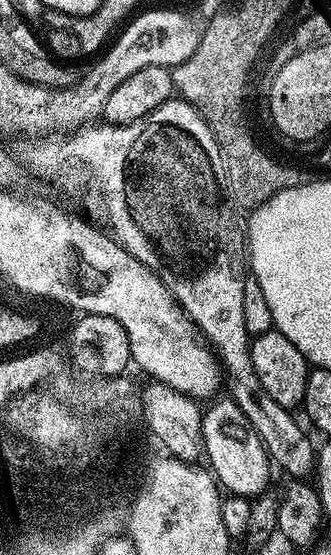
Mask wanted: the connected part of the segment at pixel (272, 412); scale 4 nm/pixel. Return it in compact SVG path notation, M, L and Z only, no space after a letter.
M174 96L167 99L163 104L159 104L154 110L147 112L139 120L128 122L122 126L85 124L80 128L74 129L69 134L71 135L70 138L57 138L54 142L33 142L30 146L22 148L22 159L20 158L20 161L22 163L25 161L35 173L46 174L49 178L58 178L61 182L67 181L69 174L73 174L77 170L77 182L79 185L85 186L85 194L89 197L89 206L93 209L94 216L92 215L92 217L94 219L102 218L106 222L104 225L113 239L129 252L131 256L138 258L152 274L157 274L161 283L171 292L173 299L181 305L183 313L191 319L201 337L205 339L209 349L216 355L219 369L223 375L224 389L229 389L226 390L227 397L237 405L239 412L243 412L243 416L247 416L251 428L255 428L255 432L259 436L259 440L264 444L270 459L276 465L278 462L289 473L288 477L290 479L308 479L315 470L315 442L313 446L312 440L305 435L304 428L293 419L294 415L290 411L283 408L283 404L275 404L275 400L271 400L271 396L267 396L267 392L263 392L263 388L259 384L259 376L255 376L255 364L251 364L251 348L249 347L251 336L247 332L247 324L243 324L243 284L247 277L247 234L237 234L237 230L233 230L233 226L229 226L229 218L225 218L225 214L221 214L221 210L217 210L217 201L223 198L223 194L221 190L213 194L213 183L217 181L216 174L212 170L211 162L205 162L205 154L197 156L197 152L201 152L201 150L195 150L193 144L191 144L193 140L189 138L189 134L185 134L185 130L181 130L181 126L185 126L185 122L189 122L189 105L185 103L184 98Z

